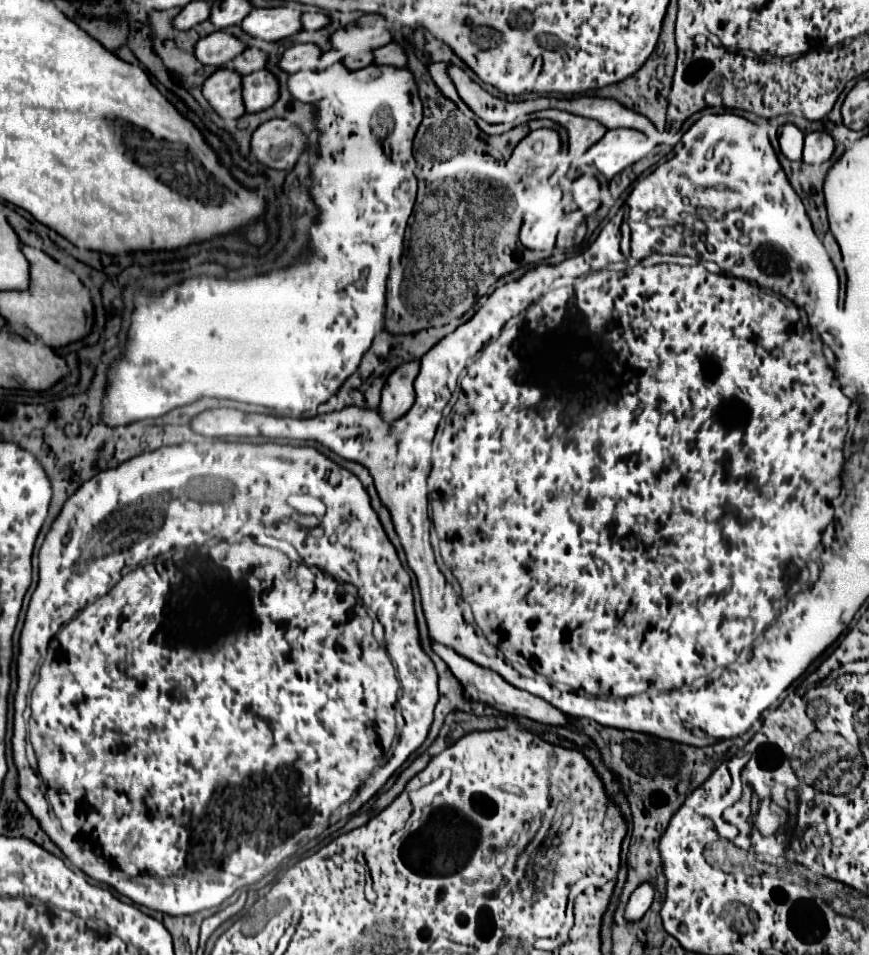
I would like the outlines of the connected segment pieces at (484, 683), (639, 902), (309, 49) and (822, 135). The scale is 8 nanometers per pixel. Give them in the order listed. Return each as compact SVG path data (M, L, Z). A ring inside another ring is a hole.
M431 640L431 648L433 652L449 666L449 670L455 674L455 678L463 684L467 696L475 702L481 702L485 706L491 706L499 712L505 712L505 714L511 714L511 716L525 716L525 718L531 718L531 720L537 720L537 722L543 722L543 724L553 724L553 726L567 726L567 714L559 712L555 706L551 706L549 702L529 694L529 692L523 692L515 686L511 686L507 680L499 678L497 672L489 670L489 668L483 668L483 666L477 666L475 662L471 662L469 658L457 654L451 646L445 646L441 642L435 642Z
M645 882L643 886L639 886L639 888L631 894L631 898L629 898L627 906L625 906L625 918L627 918L627 922L637 922L637 920L641 920L641 918L645 916L645 912L649 910L651 902L653 902L653 890L651 890L651 886L647 886L647 882Z
M295 44L287 48L279 60L279 68L287 74L293 74L301 68L313 66L321 56L321 50L315 44Z
M809 132L805 134L805 148L803 148L803 162L807 164L823 164L835 152L833 138L827 132Z

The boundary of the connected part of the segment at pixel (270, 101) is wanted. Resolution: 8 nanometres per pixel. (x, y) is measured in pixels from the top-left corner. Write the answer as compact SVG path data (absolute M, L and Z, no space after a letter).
M257 70L257 72L243 76L241 88L243 88L241 90L243 106L245 106L247 114L255 114L255 112L261 112L261 110L273 106L279 96L277 80L267 70Z

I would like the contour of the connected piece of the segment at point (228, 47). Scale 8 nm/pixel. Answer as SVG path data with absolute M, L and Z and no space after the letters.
M213 32L205 38L201 38L195 48L193 48L193 56L207 66L219 66L229 62L231 58L235 58L237 54L241 54L245 50L245 44L239 42L237 38L233 38L231 34L225 32Z

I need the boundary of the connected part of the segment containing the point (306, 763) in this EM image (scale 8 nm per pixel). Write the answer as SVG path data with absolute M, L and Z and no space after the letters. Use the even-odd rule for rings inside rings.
M187 442L179 446L163 446L155 452L135 456L123 462L119 468L111 468L103 474L97 474L95 478L91 478L91 482L85 482L69 498L59 518L53 522L38 556L39 581L29 603L25 626L21 632L21 654L17 658L18 687L17 694L14 696L13 759L19 768L19 796L29 806L31 814L39 820L41 828L49 834L49 838L65 852L65 856L77 868L81 868L89 878L113 886L119 894L131 898L135 904L141 904L171 916L185 916L199 910L215 908L225 898L227 906L235 901L241 894L241 890L259 891L268 883L271 887L279 878L280 871L277 870L277 866L281 864L283 858L295 854L297 848L317 838L327 828L327 818L333 812L335 817L334 815L330 817L330 824L335 823L335 818L339 820L355 812L357 808L361 808L369 798L377 794L377 790L387 782L387 778L427 738L427 732L433 722L433 710L440 696L438 674L429 656L419 646L419 634L417 634L415 612L413 612L411 578L407 572L399 574L399 570L405 570L405 568L401 566L397 552L377 518L377 512L371 508L369 494L365 492L359 478L355 478L355 474L337 466L323 454L319 454L315 448L263 444L263 452L257 452L257 446L245 444L245 442L203 442L203 444ZM320 525L323 530L327 530L327 534L321 537L307 536L301 532L301 527L312 529ZM179 547L186 551L185 556L181 558L173 556L174 551ZM123 564L125 564L125 570L127 568L131 570L135 568L135 570L125 574L109 590L109 578L113 574L123 574ZM346 582L357 588L363 604L385 628L385 649L377 644L377 640L371 634L373 620L369 620L369 614L365 612L365 608L357 604L353 596L343 592L341 584ZM46 653L47 658L39 672L39 682L31 692L30 683L34 672ZM398 680L401 682L402 690L398 704L405 724L401 732L395 734L397 694L400 689ZM30 693L33 714L29 720L29 732L31 732L31 744L39 760L37 764L39 764L41 779L31 768L26 756L27 727L23 712L27 707ZM59 746L61 746L61 756L63 756L63 746L79 746L75 748L75 758L67 754L67 774L59 774L59 770L55 770L59 768ZM41 780L47 782L51 790L47 794L63 828L59 826L59 822L55 822L55 814L51 814L51 806L47 806L47 796L43 794L46 789L42 787L43 790L41 790Z

